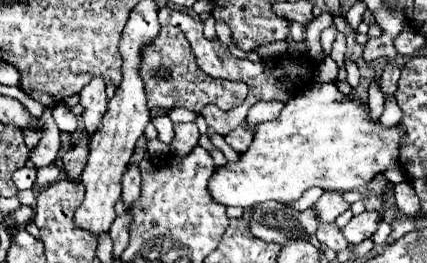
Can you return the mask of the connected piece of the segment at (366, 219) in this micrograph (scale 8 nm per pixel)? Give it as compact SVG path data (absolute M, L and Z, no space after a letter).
M364 211L362 215L352 217L352 221L342 229L342 233L350 243L358 245L376 233L380 221L382 221L382 217L378 215L378 211Z

